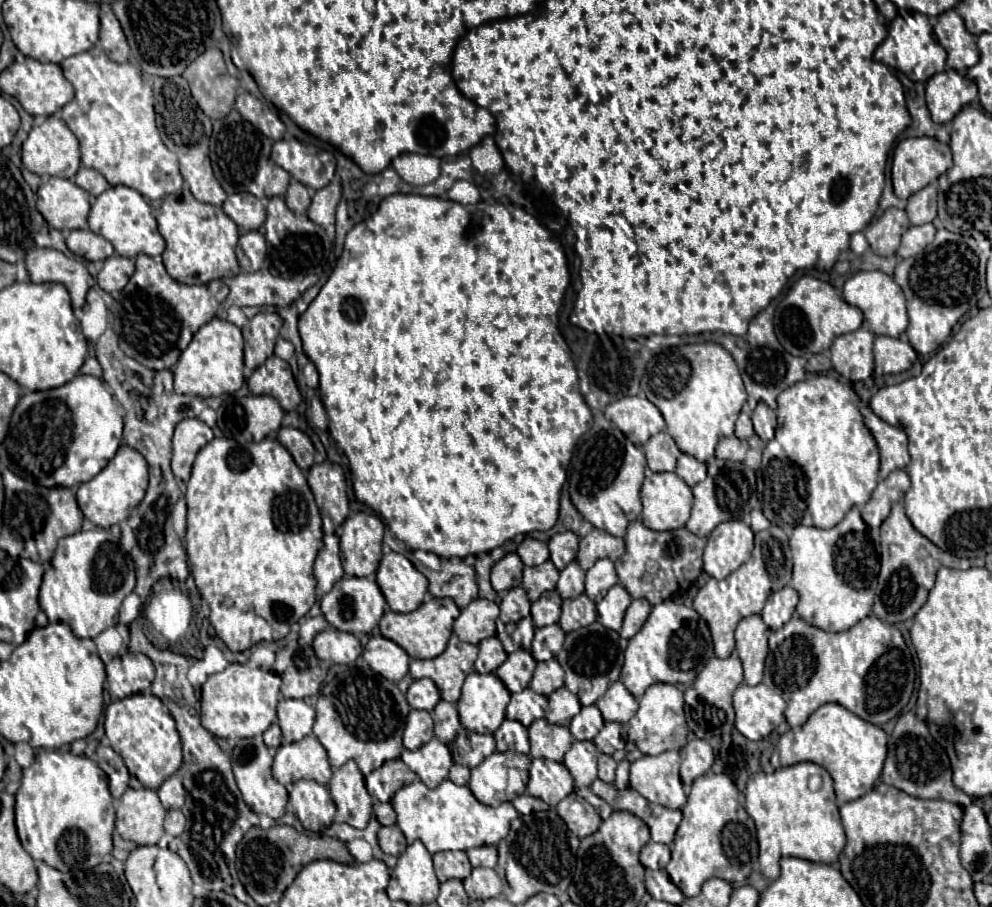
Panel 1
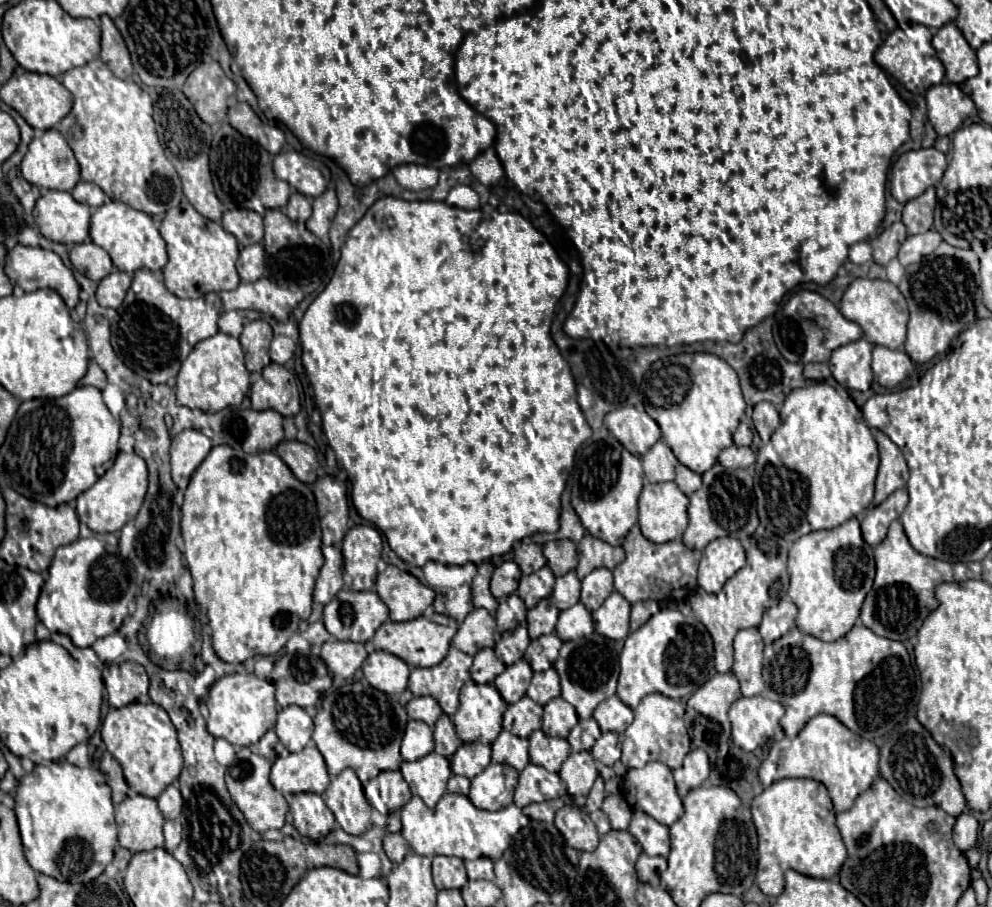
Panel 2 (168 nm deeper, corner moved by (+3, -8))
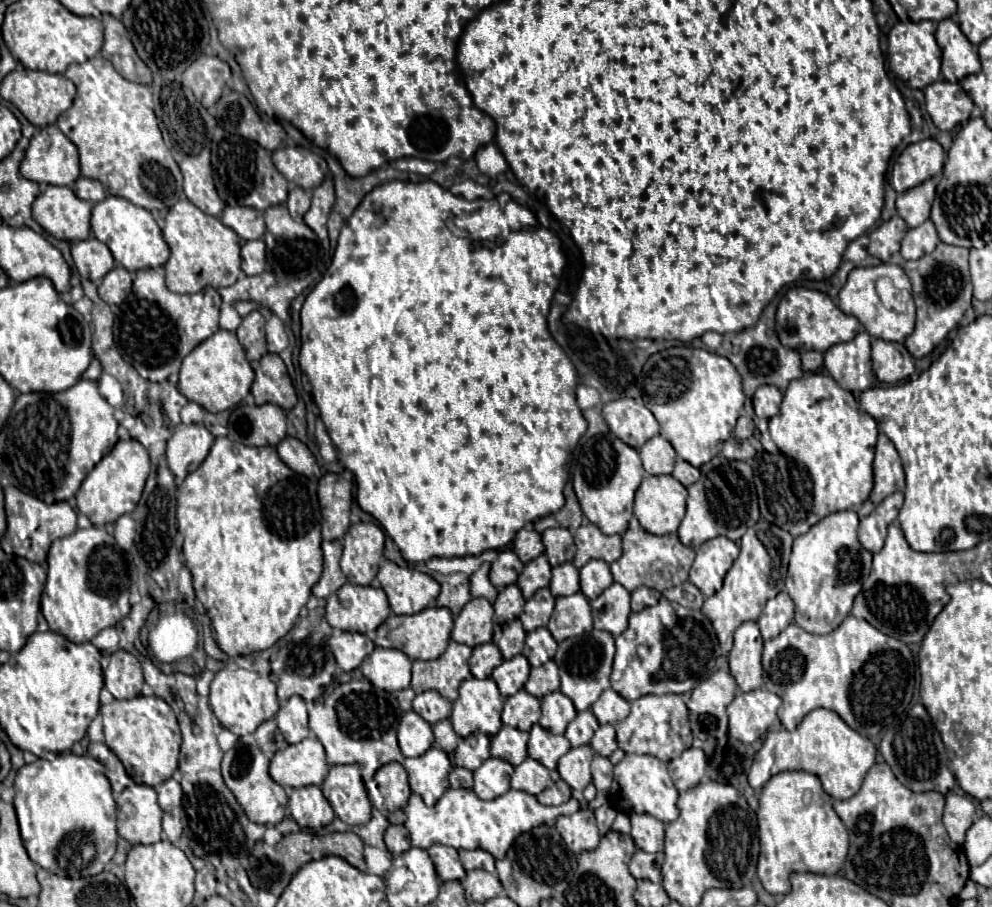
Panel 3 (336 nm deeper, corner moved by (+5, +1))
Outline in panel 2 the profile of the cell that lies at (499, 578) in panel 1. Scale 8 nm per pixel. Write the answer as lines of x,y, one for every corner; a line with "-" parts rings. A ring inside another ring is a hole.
513,560
503,562
499,568
495,568
495,572
491,576
491,594
495,598
503,598
503,596
517,592
519,578
521,578
519,566

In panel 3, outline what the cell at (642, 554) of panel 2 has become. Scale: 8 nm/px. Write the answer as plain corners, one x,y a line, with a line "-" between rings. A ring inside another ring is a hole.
629,527
623,533
623,555
615,563
611,563
611,573
613,573
613,579
621,583
627,591
635,591
639,587
665,591
671,587
671,575
673,575
673,587
687,581
693,559
695,559
695,551
683,545
677,533
659,537
659,535
647,533
643,527
635,527
635,529

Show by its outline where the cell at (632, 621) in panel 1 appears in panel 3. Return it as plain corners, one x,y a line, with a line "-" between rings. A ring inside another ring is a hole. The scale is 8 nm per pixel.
639,587
637,591
631,593
631,609
633,609
633,613
637,613
637,611
641,611
641,609
653,605
653,603
657,603
657,597
659,595
655,591
651,591
647,587

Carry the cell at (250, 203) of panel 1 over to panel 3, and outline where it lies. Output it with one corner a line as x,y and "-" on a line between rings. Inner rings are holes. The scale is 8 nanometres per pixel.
241,205
225,207
221,221
223,221
223,225
231,227
245,241
261,239
265,233
263,213
253,207
241,207

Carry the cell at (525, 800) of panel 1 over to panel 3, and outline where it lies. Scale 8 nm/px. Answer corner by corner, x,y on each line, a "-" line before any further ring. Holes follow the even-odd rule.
557,781
553,787
549,787
549,789
545,789
545,791
541,791
539,795
537,795
537,801
541,803
541,805
563,805
563,803
567,803
571,799
571,787
565,783
565,781

